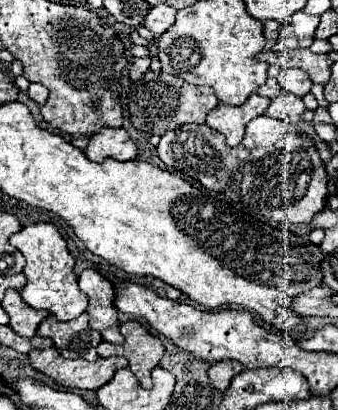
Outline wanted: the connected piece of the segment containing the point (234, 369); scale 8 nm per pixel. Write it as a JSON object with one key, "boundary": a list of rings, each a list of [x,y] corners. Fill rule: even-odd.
{"boundary":[[[217,361],[209,367],[209,379],[219,391],[227,391],[229,381],[241,373],[245,367],[241,363],[231,363],[231,361]]]}

